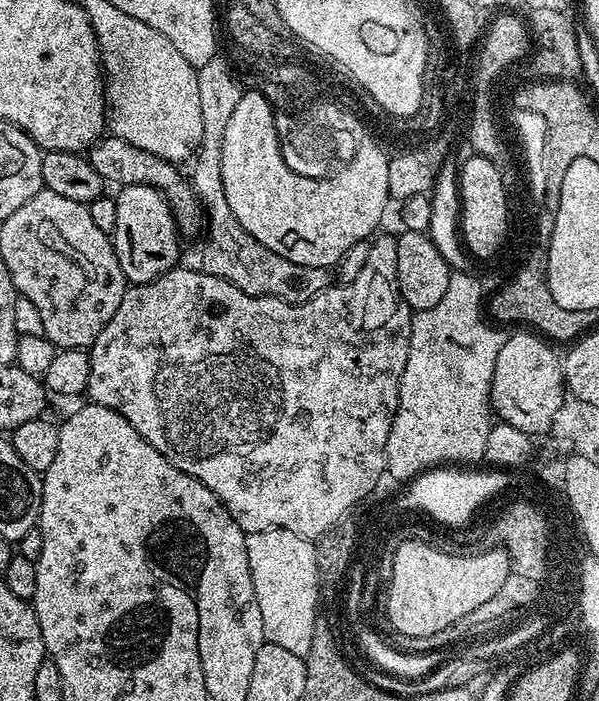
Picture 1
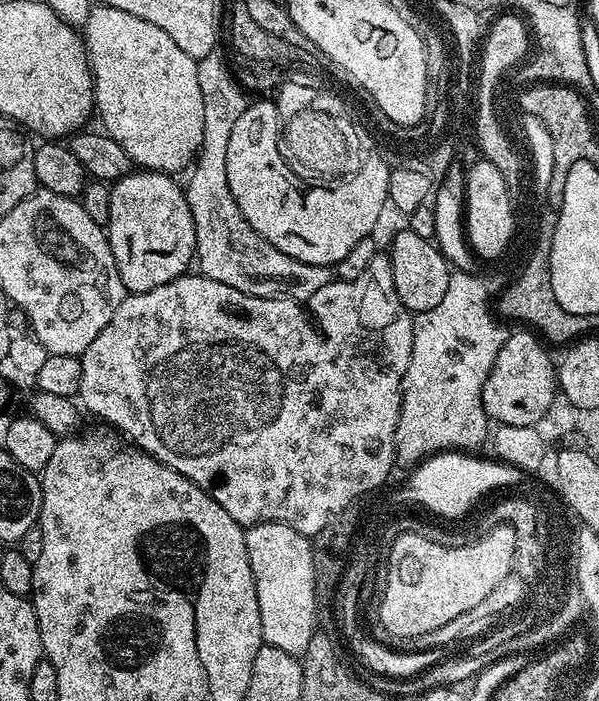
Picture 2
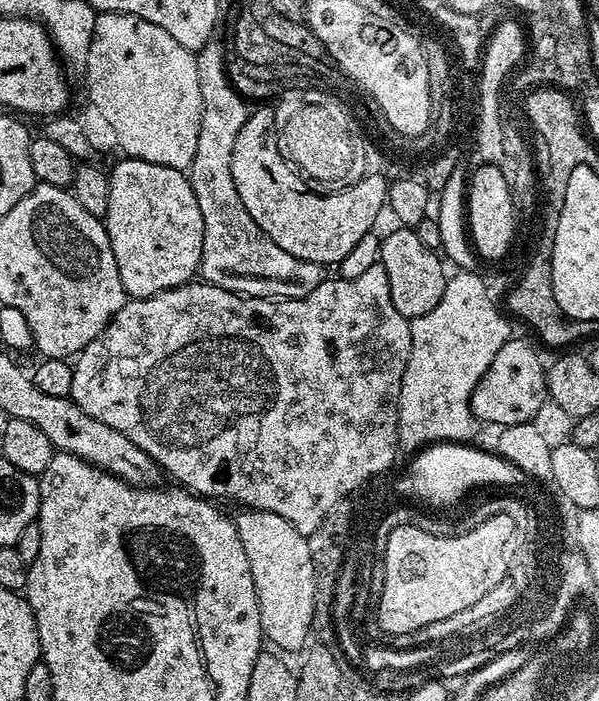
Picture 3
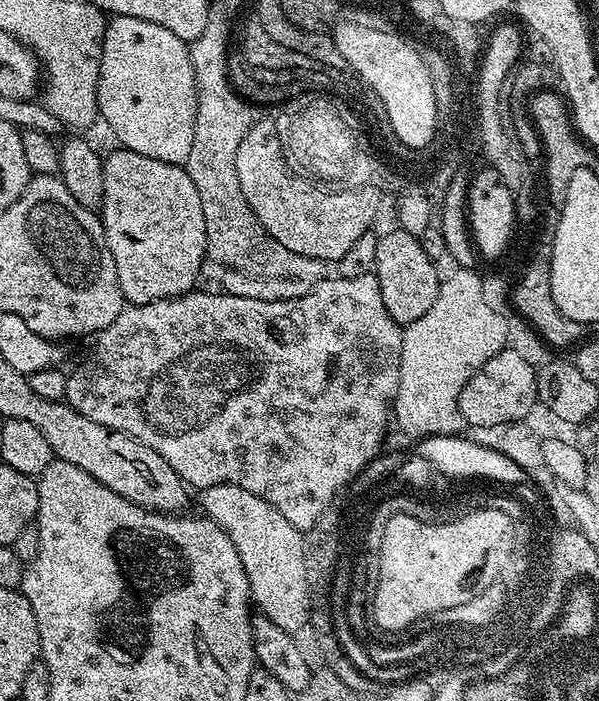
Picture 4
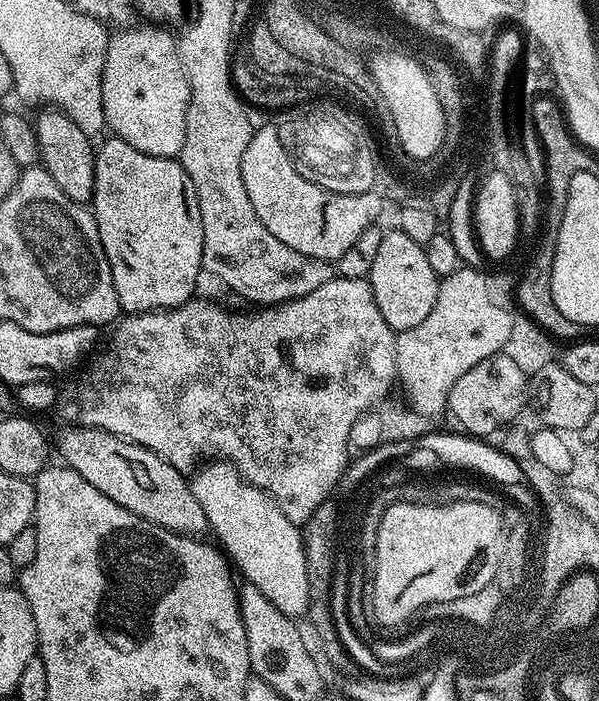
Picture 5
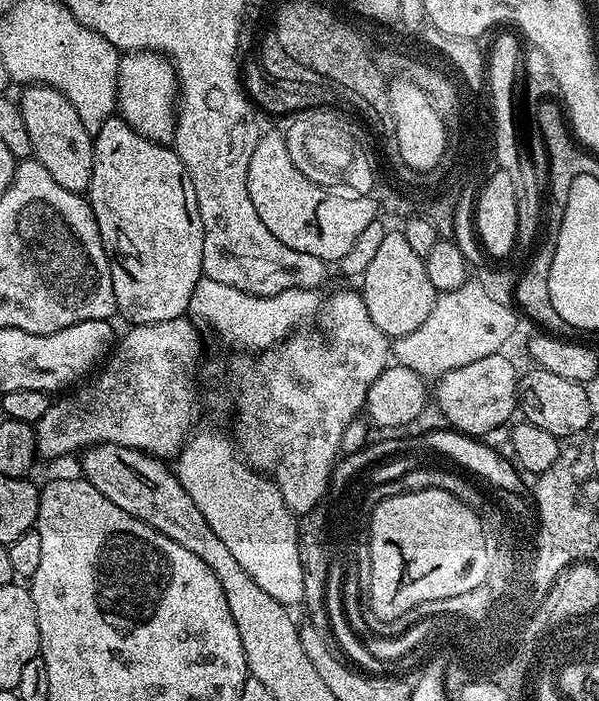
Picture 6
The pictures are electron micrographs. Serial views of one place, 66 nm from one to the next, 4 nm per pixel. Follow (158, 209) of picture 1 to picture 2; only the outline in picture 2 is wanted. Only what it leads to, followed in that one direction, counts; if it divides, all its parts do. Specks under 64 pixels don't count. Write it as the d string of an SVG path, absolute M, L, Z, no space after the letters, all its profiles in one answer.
M133 170L111 185L110 214L106 231L114 262L129 293L154 290L154 286L176 280L189 271L188 263L193 263L196 255L194 218L190 214L188 199L184 197L184 188L176 185L174 181L176 180L167 172Z

